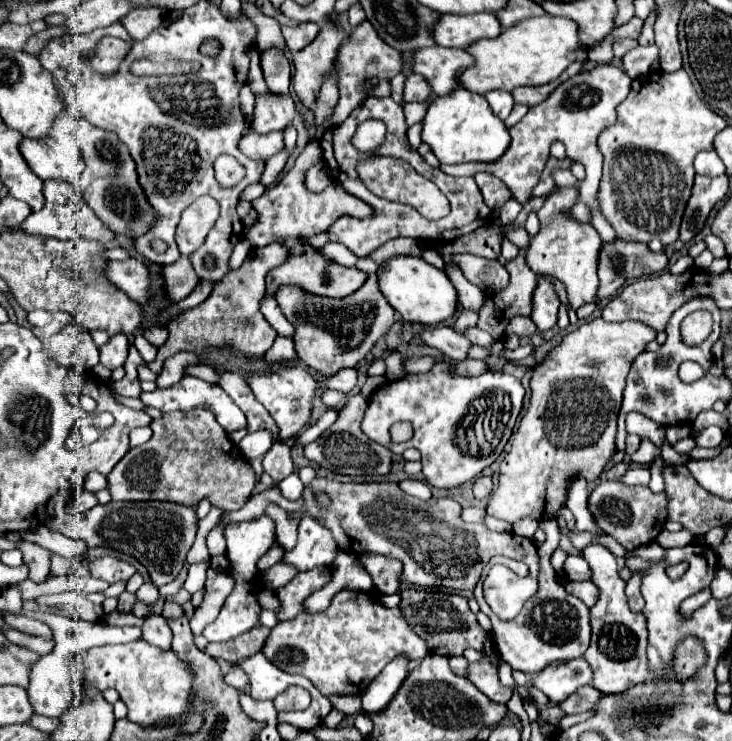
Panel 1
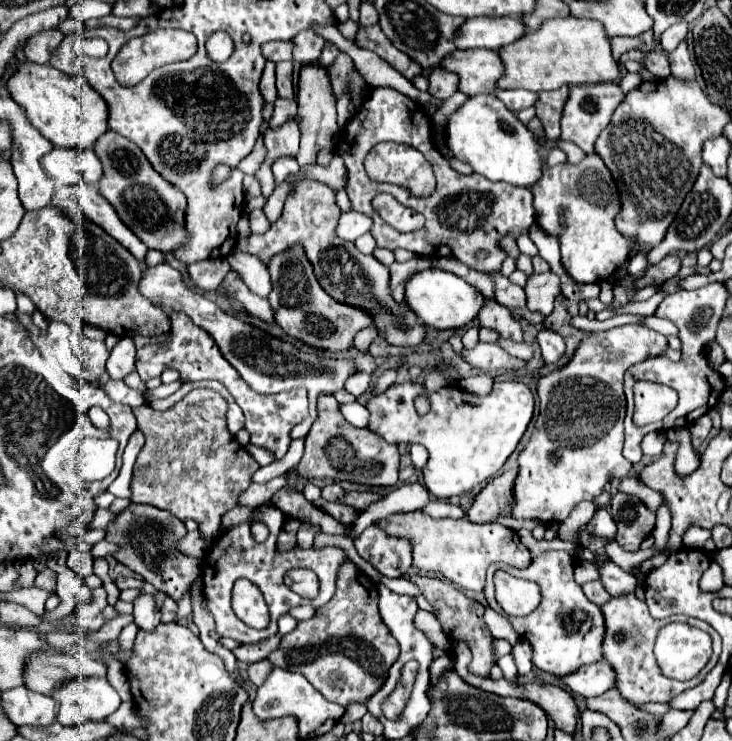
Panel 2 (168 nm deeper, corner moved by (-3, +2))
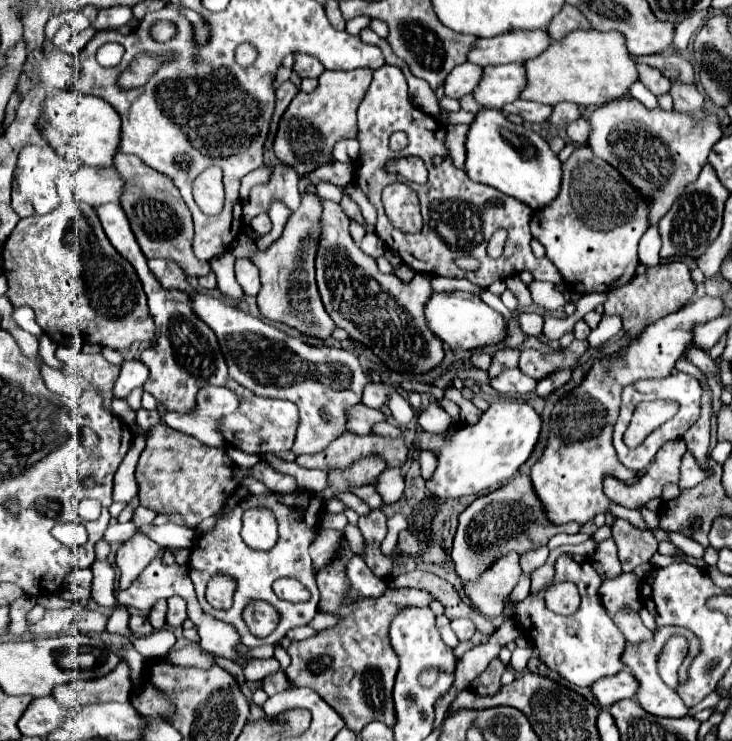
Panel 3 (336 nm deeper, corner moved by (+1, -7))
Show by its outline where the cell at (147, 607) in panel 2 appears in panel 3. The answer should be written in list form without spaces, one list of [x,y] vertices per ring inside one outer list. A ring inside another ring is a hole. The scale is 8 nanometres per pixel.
[[[131,615],[131,619],[129,619],[129,629],[131,629],[131,633],[137,635],[137,637],[145,637],[145,635],[151,635],[151,633],[155,631],[145,615]]]

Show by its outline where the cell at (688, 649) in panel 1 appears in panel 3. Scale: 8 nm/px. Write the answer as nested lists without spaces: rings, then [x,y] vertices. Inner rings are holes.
[[[657,627],[657,629],[653,631],[651,641],[647,641],[647,643],[645,643],[645,641],[643,641],[643,643],[627,643],[627,645],[625,645],[625,651],[623,651],[623,657],[621,657],[621,659],[623,659],[623,665],[629,667],[631,673],[635,675],[635,679],[639,681],[639,689],[637,689],[637,693],[635,693],[635,701],[637,701],[647,713],[657,715],[657,717],[685,717],[687,711],[689,711],[689,709],[683,705],[683,701],[679,699],[677,691],[671,689],[671,687],[667,687],[667,685],[659,679],[659,673],[657,673],[657,663],[655,663],[655,659],[657,659],[657,655],[659,655],[659,647],[663,647],[663,643],[667,641],[667,635],[671,635],[671,633],[685,635],[687,641],[689,641],[687,657],[679,670],[680,682],[684,683],[687,681],[687,669],[691,663],[693,663],[693,659],[699,655],[699,651],[701,651],[701,641],[699,641],[699,637],[693,639],[693,635],[691,635],[689,629],[683,629],[683,627]]]

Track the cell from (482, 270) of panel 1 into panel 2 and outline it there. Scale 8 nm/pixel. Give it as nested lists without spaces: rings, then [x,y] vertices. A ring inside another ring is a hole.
[[[491,272],[493,280],[495,280],[495,300],[503,306],[507,306],[509,310],[515,310],[515,308],[525,308],[527,306],[527,296],[525,296],[525,290],[511,284],[509,278],[505,278],[501,272]]]

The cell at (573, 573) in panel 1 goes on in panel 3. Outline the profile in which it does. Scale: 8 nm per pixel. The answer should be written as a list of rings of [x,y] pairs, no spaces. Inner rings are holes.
[[[623,607],[621,611],[617,611],[613,615],[613,621],[617,623],[617,627],[625,635],[625,639],[631,641],[631,643],[641,643],[645,639],[651,639],[651,631],[643,625],[641,617],[635,611],[627,609],[627,607]]]

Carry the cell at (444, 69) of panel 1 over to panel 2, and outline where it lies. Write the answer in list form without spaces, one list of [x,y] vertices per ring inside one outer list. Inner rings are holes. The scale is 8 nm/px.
[[[457,50],[441,62],[441,68],[461,78],[459,90],[467,96],[493,94],[493,90],[497,90],[497,80],[505,72],[495,50]]]

